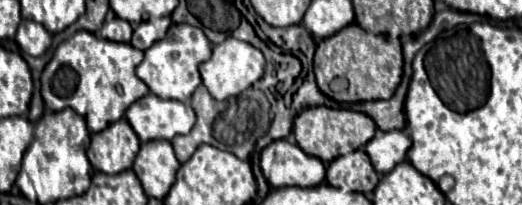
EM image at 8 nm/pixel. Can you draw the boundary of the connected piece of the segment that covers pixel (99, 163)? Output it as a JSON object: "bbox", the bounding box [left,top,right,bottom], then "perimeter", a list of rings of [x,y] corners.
{"bbox":[86,120,140,174],"perimeter":[[[120,120],[108,126],[108,130],[94,134],[86,154],[96,170],[106,174],[118,174],[132,166],[138,148],[140,138],[126,120]]]}

